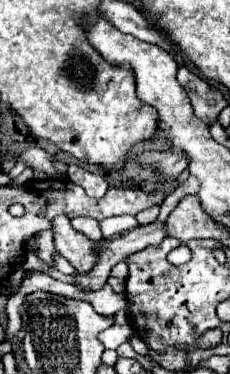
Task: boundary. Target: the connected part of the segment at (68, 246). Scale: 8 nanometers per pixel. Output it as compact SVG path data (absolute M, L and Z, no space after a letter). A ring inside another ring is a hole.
M57 217L53 221L53 233L55 233L55 247L57 251L77 269L77 271L91 271L95 265L95 247L99 247L101 241L91 241L83 233L75 231L67 217Z

